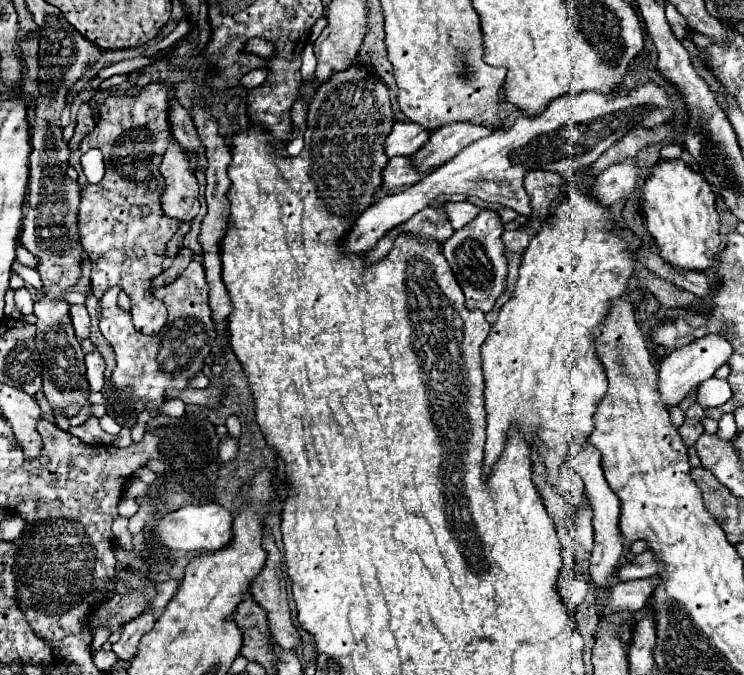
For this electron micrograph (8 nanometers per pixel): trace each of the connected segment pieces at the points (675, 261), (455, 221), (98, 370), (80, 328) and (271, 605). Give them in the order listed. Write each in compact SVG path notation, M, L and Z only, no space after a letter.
M660 160L650 172L642 196L646 228L654 236L660 258L680 272L708 270L714 264L716 254L722 250L716 196L712 194L710 184L682 160Z
M466 200L464 202L448 202L444 206L444 210L448 212L448 218L450 218L450 224L454 230L460 230L478 214L478 206L470 204Z
M98 350L88 352L86 354L86 376L88 376L92 392L102 390L102 386L104 386L104 370L106 370L106 364L104 364L102 354Z
M70 304L70 316L72 316L72 324L74 324L74 330L76 330L76 336L88 338L88 334L90 334L90 316L88 316L86 306Z
M264 532L264 544L262 546L268 552L268 560L266 560L266 566L262 568L262 572L252 580L250 592L252 592L254 600L268 612L268 622L270 622L272 636L274 636L276 644L284 650L294 650L300 642L300 636L298 636L298 630L294 628L292 618L290 618L288 594L286 594L286 576L284 576L284 570L282 570L282 552L274 546L274 538L272 538L270 532Z

